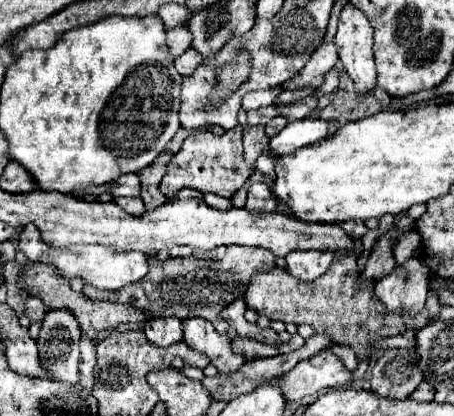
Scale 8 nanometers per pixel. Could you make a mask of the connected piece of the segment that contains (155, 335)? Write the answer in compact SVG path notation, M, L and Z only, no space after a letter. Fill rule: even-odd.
M174 318L148 320L144 326L144 334L150 340L150 344L158 348L166 348L182 340L182 326L180 326L180 320L174 320Z

